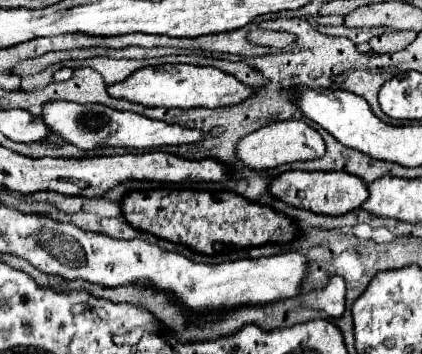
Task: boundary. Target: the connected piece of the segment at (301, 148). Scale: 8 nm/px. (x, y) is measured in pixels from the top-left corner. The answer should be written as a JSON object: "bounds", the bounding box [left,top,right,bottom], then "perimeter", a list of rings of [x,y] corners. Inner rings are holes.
{"bounds":[236,121,326,169],"perimeter":[[[280,121],[280,123],[270,123],[258,129],[256,133],[244,137],[242,143],[236,145],[236,153],[252,169],[272,169],[284,163],[320,159],[326,153],[326,143],[320,137],[320,133],[304,121]]]}

